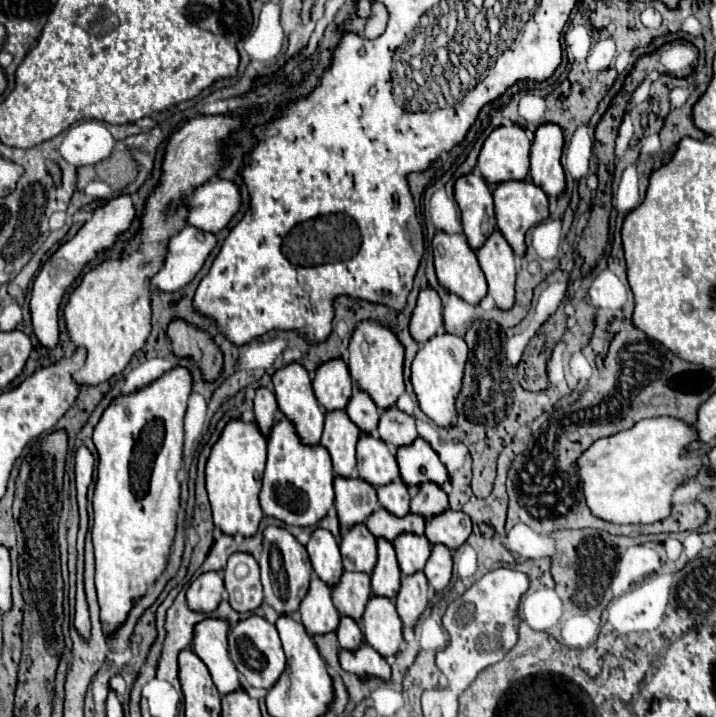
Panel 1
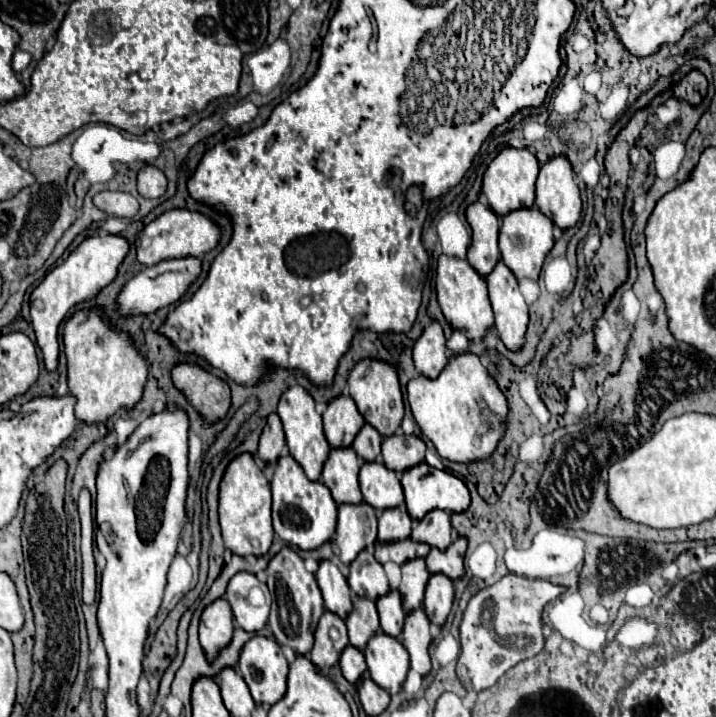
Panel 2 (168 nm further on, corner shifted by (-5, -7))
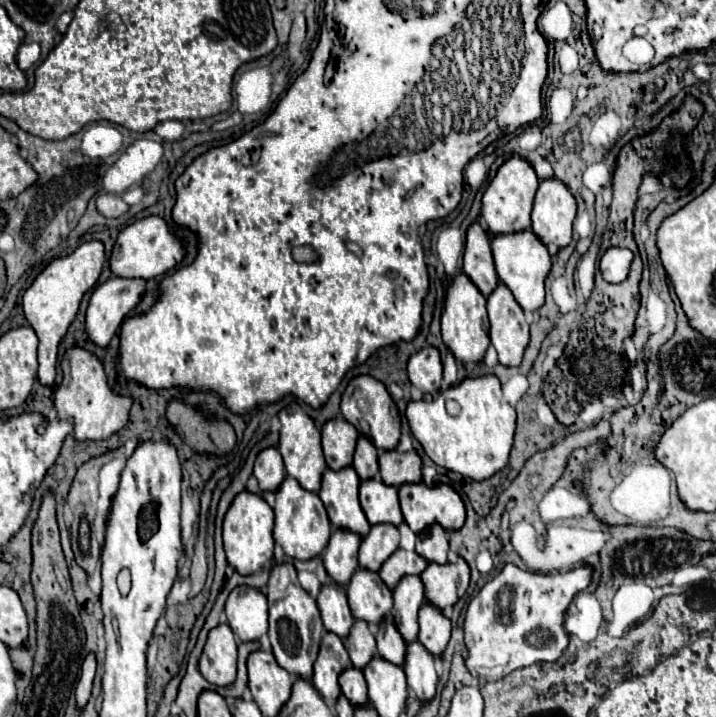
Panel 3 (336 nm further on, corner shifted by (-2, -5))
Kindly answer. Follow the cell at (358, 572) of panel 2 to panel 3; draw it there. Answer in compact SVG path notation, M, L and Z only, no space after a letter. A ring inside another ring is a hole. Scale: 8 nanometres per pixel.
M358 567L346 585L346 595L352 615L356 619L368 621L372 627L392 613L392 589L376 571Z

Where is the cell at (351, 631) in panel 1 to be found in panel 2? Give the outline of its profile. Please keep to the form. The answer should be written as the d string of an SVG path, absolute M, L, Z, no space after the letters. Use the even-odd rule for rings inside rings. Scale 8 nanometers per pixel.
M345 647L341 659L339 659L339 667L341 667L341 673L343 677L351 683L351 685L357 685L359 679L365 675L367 671L367 663L363 659L363 653L355 647Z

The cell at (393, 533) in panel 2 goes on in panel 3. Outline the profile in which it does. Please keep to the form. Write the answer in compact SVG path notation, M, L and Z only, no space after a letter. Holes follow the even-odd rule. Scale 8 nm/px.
M388 523L372 525L370 533L362 539L360 545L360 553L358 553L360 567L378 571L380 565L398 549L398 543L400 543L398 527Z

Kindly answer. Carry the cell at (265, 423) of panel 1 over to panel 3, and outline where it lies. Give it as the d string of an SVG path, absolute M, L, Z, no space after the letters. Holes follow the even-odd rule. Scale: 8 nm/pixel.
M268 447L258 453L254 461L254 477L260 483L260 489L274 491L284 479L284 461L276 447Z

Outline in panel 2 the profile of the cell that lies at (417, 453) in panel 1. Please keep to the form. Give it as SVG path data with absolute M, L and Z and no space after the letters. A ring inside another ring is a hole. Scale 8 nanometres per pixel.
M421 463L419 467L411 467L411 471L405 471L401 475L401 485L405 491L407 511L409 511L411 519L417 519L417 521L423 519L423 515L427 515L433 509L459 513L459 511L467 511L467 507L469 507L469 491L467 491L465 483L447 471L429 467L427 463Z

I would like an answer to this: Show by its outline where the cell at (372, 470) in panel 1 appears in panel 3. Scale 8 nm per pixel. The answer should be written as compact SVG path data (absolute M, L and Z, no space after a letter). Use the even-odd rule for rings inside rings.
M378 479L362 481L360 505L370 525L392 523L398 527L404 521L400 513L400 503L398 503L398 489L392 485L386 485L384 481L378 481Z

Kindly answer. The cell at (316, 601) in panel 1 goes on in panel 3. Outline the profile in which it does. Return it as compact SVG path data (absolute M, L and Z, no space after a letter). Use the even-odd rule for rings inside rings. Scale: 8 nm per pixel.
M326 631L322 635L318 659L314 663L314 673L312 673L312 683L324 699L336 701L336 697L340 695L338 675L348 665L350 665L350 657L342 645L342 639L336 633Z

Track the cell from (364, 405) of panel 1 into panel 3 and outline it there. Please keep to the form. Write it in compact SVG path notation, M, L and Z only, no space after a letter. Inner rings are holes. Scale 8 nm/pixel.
M364 435L358 437L352 467L356 469L356 473L358 473L360 479L378 477L378 449Z

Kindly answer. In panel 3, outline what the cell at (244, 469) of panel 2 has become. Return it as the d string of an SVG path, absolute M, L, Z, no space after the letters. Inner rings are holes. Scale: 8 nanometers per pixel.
M240 491L232 505L226 511L224 517L224 551L228 557L228 563L242 575L258 571L262 565L266 565L274 555L274 539L272 539L272 527L274 527L274 513L272 507L264 501L262 495Z

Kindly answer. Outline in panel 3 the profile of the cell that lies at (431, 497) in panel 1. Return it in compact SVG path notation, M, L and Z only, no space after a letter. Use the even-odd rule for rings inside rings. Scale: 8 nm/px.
M430 525L428 529L418 533L420 541L416 541L416 553L420 553L426 561L446 563L448 535L450 533L442 525Z

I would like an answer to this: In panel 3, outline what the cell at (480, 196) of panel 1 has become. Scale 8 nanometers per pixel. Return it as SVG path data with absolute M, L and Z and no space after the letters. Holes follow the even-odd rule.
M474 221L468 227L462 271L472 279L472 283L486 297L498 285L498 275L492 259L492 249L490 249L490 231L480 221Z

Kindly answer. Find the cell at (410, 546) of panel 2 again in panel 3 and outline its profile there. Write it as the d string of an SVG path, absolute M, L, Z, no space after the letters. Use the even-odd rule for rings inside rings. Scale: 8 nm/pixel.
M396 549L396 553L392 553L392 557L388 557L388 559L382 563L378 575L384 579L384 583L386 583L390 589L394 589L402 575L408 575L408 573L420 575L424 569L426 569L426 561L424 561L424 557L420 557L416 551Z

